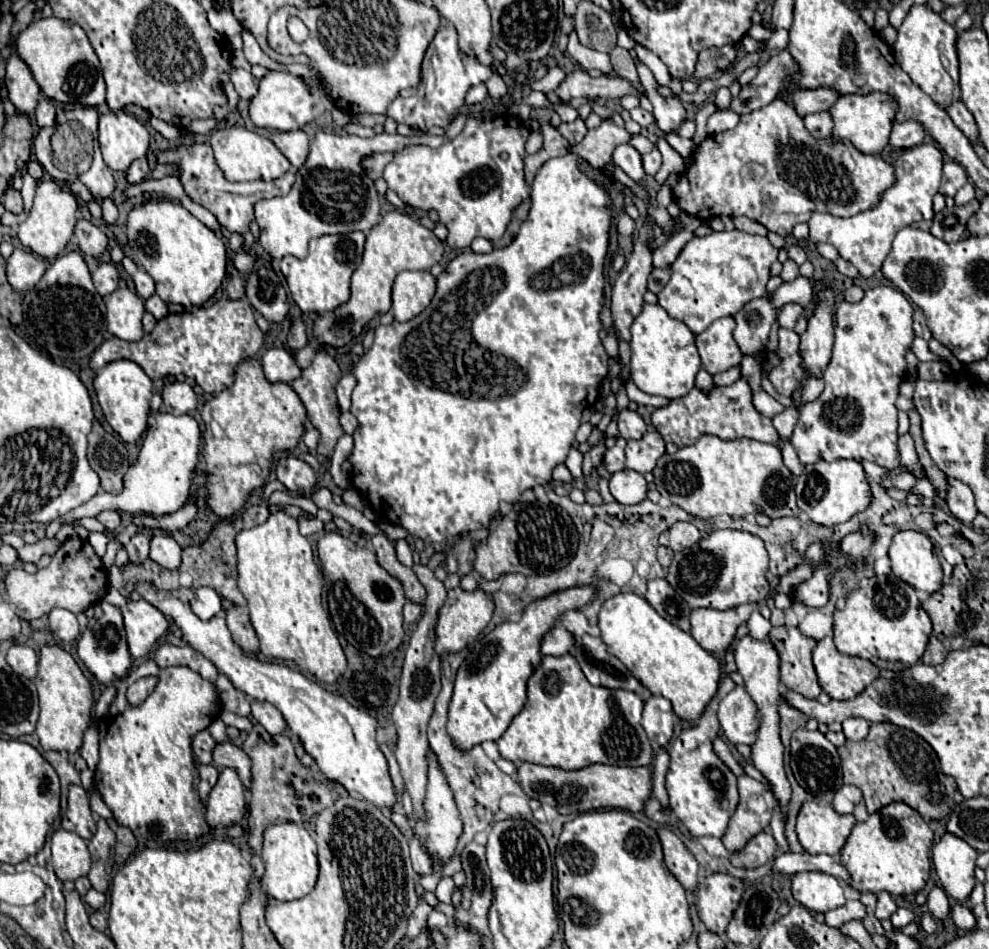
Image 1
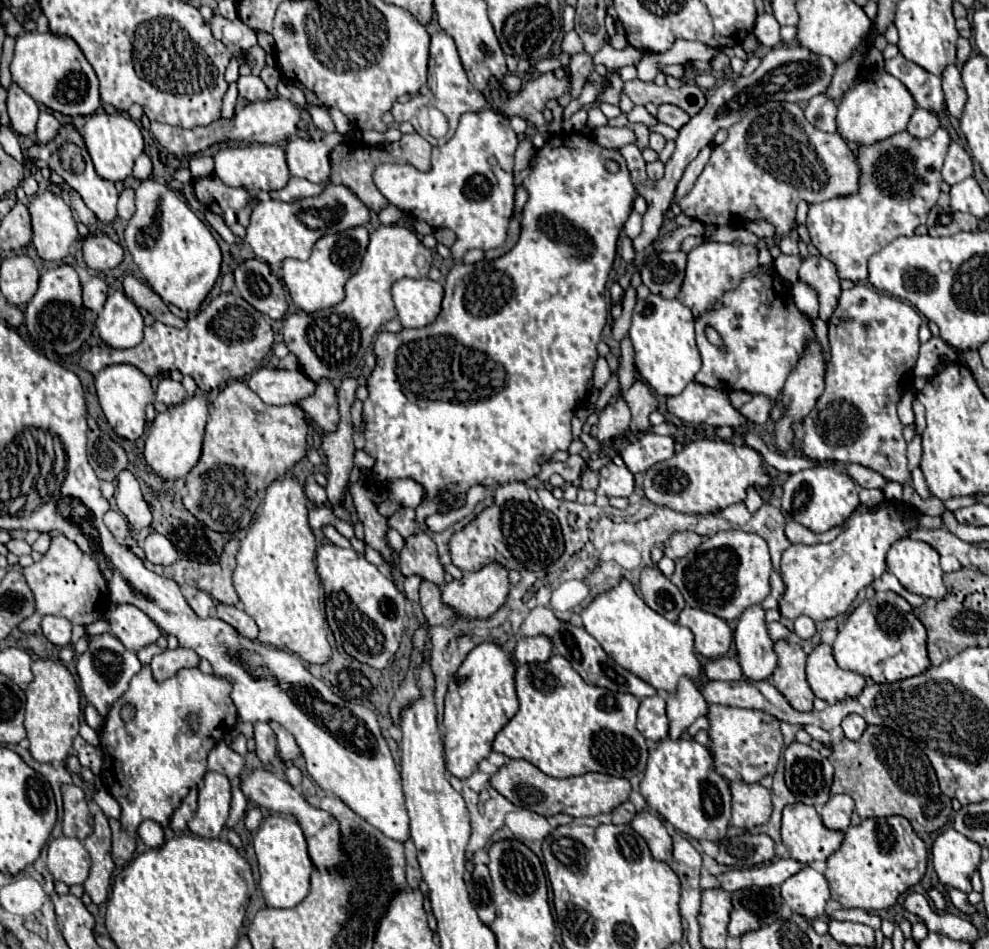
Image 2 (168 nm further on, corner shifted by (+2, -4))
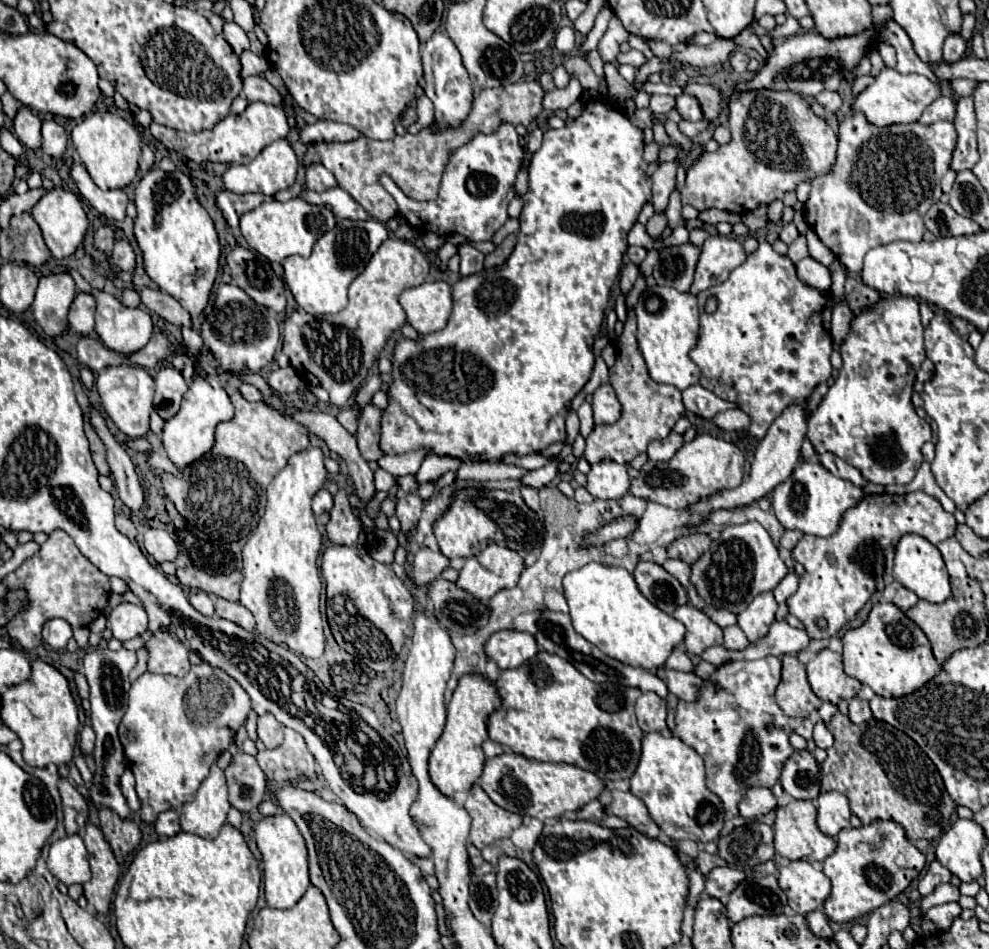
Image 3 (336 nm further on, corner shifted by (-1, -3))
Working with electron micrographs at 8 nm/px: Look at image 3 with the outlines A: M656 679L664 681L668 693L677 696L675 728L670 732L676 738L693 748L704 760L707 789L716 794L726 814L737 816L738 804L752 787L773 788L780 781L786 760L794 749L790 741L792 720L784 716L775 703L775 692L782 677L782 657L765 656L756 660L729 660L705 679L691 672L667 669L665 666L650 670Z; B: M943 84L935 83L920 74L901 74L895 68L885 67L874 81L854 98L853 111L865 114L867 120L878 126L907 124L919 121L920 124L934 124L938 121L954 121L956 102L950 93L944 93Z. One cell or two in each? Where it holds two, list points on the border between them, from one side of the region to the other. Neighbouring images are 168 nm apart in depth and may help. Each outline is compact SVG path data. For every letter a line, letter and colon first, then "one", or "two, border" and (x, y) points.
A: two, border (703, 679), (694, 700), (686, 701), (679, 699)
B: two, border (943, 94), (939, 95), (922, 112), (919, 120)

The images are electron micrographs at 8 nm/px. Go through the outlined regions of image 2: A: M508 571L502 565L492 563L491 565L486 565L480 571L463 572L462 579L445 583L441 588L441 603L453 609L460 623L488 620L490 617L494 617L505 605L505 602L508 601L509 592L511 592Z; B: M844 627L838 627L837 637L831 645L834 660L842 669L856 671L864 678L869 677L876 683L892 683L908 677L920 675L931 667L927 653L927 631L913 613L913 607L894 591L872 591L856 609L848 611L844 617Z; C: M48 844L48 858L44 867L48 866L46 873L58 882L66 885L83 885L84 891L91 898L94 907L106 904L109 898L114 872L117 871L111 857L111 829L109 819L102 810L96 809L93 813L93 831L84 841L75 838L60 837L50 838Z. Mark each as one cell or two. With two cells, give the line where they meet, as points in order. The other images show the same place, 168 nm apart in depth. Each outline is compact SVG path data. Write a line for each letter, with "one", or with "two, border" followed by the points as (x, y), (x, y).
A: one
B: one
C: two, border (83, 842), (82, 844), (90, 859), (88, 874), (83, 884)

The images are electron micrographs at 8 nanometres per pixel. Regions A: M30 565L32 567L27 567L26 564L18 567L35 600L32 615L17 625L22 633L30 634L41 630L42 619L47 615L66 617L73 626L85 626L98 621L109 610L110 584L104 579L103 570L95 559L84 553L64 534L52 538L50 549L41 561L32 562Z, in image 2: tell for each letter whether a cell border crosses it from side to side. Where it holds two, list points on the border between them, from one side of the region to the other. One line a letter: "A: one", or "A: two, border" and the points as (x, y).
A: one

